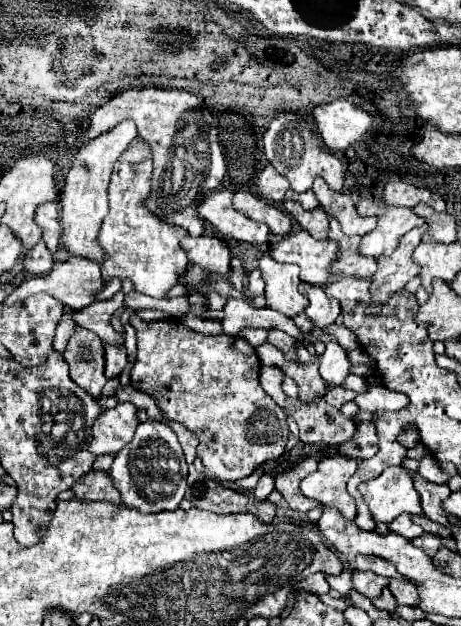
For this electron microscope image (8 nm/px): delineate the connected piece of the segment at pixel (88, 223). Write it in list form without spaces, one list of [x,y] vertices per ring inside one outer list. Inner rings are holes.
[[[122,121],[114,131],[108,131],[106,135],[86,143],[74,163],[72,169],[66,177],[66,187],[64,187],[64,197],[62,197],[62,211],[60,211],[60,221],[62,221],[62,247],[74,255],[74,257],[84,257],[90,261],[102,263],[106,259],[106,253],[102,251],[98,243],[98,231],[100,223],[108,213],[108,183],[112,175],[112,167],[116,159],[126,151],[130,141],[136,137],[136,125],[134,121]]]

